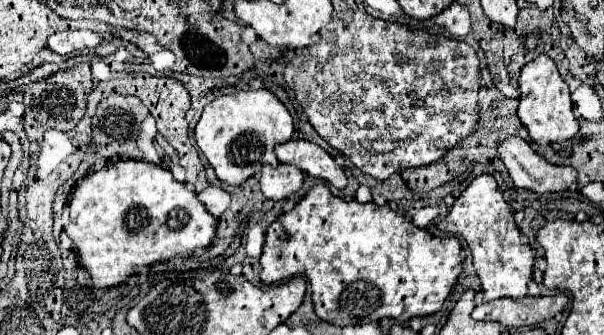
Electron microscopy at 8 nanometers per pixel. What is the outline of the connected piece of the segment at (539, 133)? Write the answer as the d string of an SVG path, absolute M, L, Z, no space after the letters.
M539 55L537 59L529 61L523 69L521 69L521 77L519 77L519 119L521 125L527 129L529 139L537 145L547 145L547 143L563 143L571 137L577 135L579 131L579 121L573 115L573 105L571 105L571 97L569 97L569 87L567 83L561 79L557 65L553 63L553 59L549 59L547 55Z

